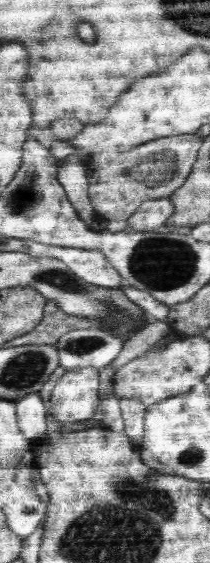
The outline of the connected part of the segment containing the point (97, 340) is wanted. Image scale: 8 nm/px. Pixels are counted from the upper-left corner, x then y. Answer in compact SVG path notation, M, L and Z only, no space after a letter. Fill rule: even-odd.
M80 328L62 334L52 347L58 351L58 366L75 371L110 364L122 345L122 340L100 328Z

